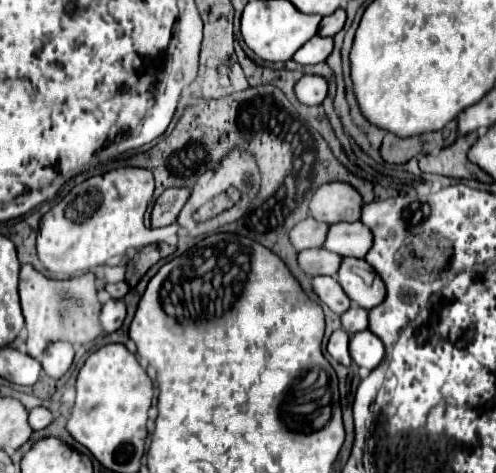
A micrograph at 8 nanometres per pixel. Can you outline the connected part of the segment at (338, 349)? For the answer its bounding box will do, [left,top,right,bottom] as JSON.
[326,328,352,366]

